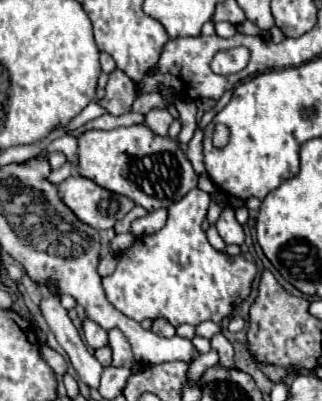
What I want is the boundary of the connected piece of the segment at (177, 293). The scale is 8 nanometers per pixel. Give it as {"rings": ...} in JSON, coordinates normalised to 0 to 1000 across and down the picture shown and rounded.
{"rings":[[[593,471],[562,501],[519,516],[519,556],[475,586],[432,591],[413,616],[363,646],[363,671],[320,691],[320,721],[339,756],[382,786],[444,796],[519,796],[537,815],[624,800],[686,805],[773,741],[798,666],[780,631],[730,641],[661,621],[624,566],[643,536],[655,486]]]}

